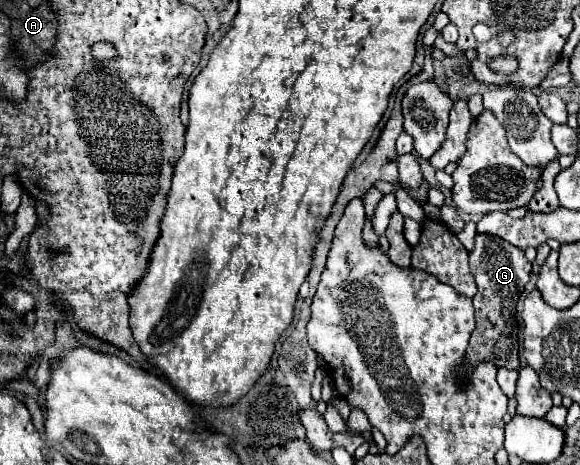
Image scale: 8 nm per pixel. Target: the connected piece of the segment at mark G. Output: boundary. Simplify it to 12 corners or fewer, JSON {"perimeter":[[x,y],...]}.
{"perimeter":[[476,234],[478,286],[466,364],[518,370],[516,302],[530,278],[524,252]]}

